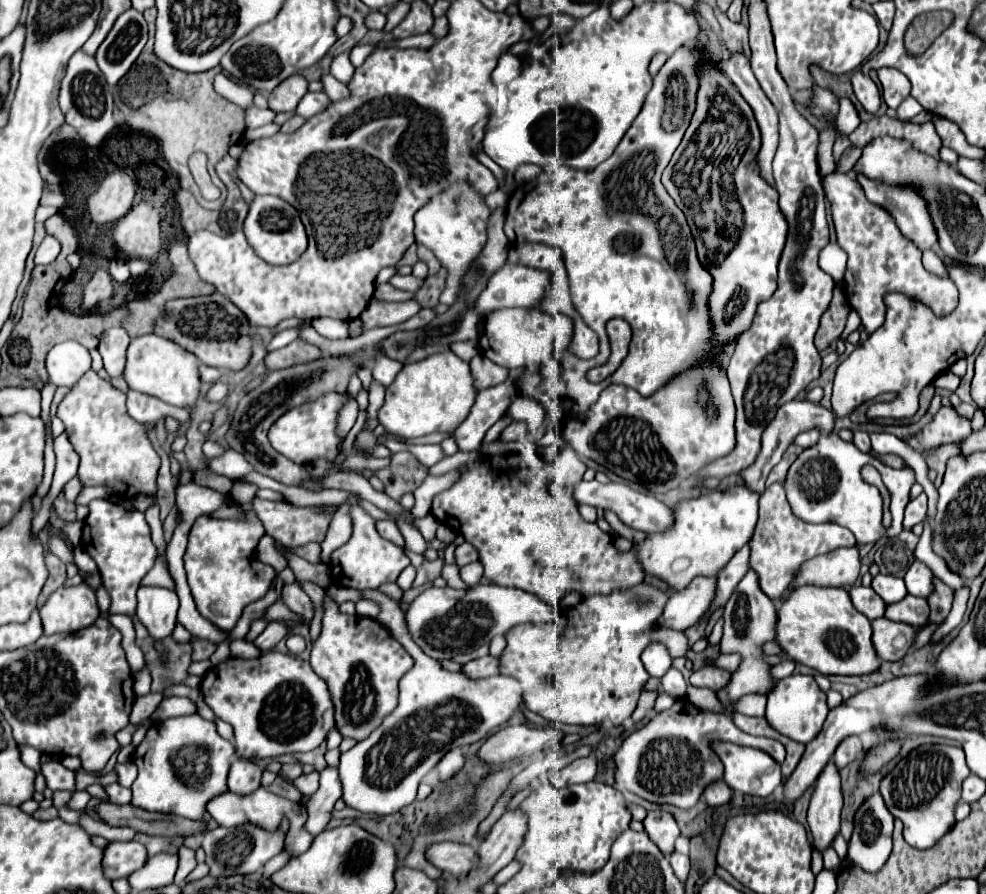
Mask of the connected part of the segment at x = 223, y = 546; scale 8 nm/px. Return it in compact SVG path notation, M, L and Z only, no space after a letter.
M250 502L242 504L240 508L244 512L240 520L214 520L210 516L200 516L190 530L190 542L184 554L188 586L198 612L224 632L230 632L234 628L246 604L266 596L276 576L276 570L272 566L266 566L264 570L264 564L254 556L254 550L264 536L262 522L252 512Z

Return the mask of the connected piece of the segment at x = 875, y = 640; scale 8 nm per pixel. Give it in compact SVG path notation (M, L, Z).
M886 618L872 620L872 644L880 660L902 660L912 648L916 630L910 624Z

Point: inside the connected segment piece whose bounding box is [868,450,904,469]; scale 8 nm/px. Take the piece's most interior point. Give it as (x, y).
(892, 460)

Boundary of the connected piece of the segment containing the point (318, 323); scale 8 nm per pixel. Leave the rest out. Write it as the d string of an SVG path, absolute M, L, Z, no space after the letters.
M312 320L312 326L322 334L322 336L328 336L328 338L346 338L348 336L348 326L346 322L340 322L340 320Z

